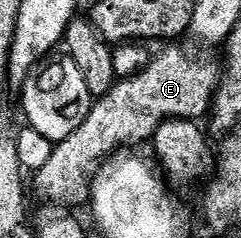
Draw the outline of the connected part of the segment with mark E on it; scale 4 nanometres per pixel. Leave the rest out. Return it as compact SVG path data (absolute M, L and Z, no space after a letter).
M178 45L163 46L166 48L141 71L119 78L111 91L91 106L84 125L72 137L57 143L48 165L33 176L42 201L65 209L75 209L81 203L83 206L89 200L94 179L121 147L153 140L157 127L167 119L202 121L211 114L214 94L224 78L223 68L206 55L189 55L184 48L174 46Z

